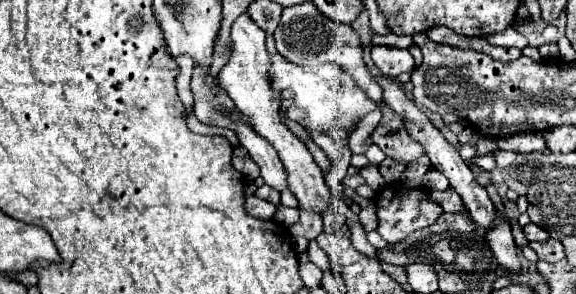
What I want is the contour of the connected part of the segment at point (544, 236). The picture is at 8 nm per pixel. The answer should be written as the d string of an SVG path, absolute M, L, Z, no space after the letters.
M530 222L530 224L526 224L524 228L524 234L526 234L526 238L532 242L532 240L538 240L538 242L544 242L544 240L548 240L550 236L548 236L548 232L546 230L542 230L540 226L536 226L534 222Z

